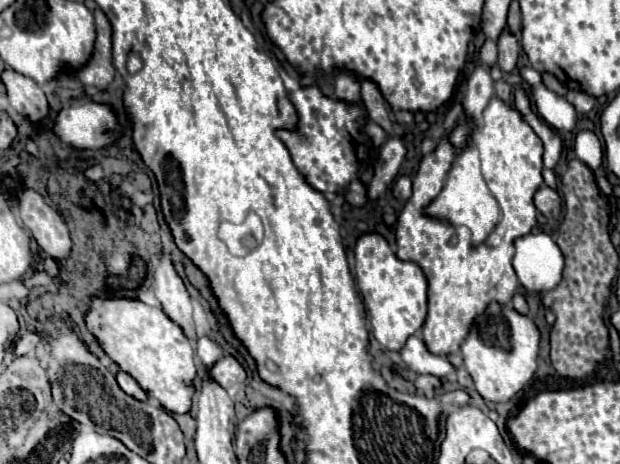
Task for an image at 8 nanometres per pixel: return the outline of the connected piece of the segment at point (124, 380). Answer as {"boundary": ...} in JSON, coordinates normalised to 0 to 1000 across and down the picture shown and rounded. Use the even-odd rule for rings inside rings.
{"boundary":[[[189,802],[189,828],[192,828],[192,836],[202,845],[202,849],[208,849],[208,853],[215,853],[215,858],[221,858],[221,862],[227,862],[227,866],[234,866],[237,862],[237,849],[231,849],[231,841],[227,841],[227,832],[205,806],[205,802]]]}

